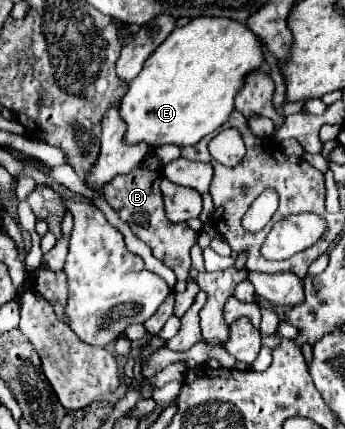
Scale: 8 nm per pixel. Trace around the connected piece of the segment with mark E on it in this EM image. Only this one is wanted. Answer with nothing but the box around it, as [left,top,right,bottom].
[120,17,264,147]

